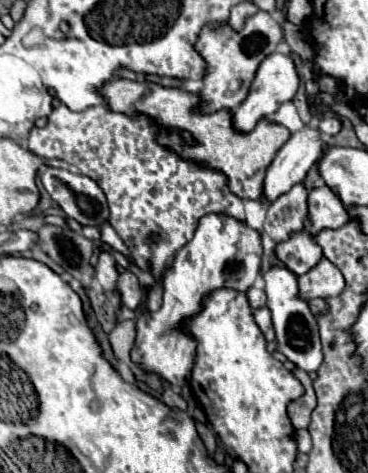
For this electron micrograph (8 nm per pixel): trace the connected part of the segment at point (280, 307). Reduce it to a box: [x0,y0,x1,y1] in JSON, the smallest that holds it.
[263,266,323,372]

